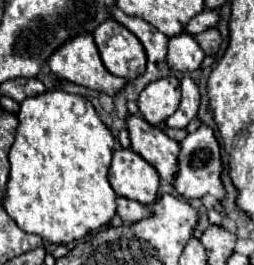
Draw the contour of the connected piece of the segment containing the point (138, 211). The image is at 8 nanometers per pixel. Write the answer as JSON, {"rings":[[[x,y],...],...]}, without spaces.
{"rings":[[[118,197],[116,199],[116,205],[118,205],[118,215],[128,225],[132,225],[138,219],[144,219],[148,215],[148,211],[146,211],[146,207],[142,203],[132,201],[132,199],[126,199],[126,197]]]}

